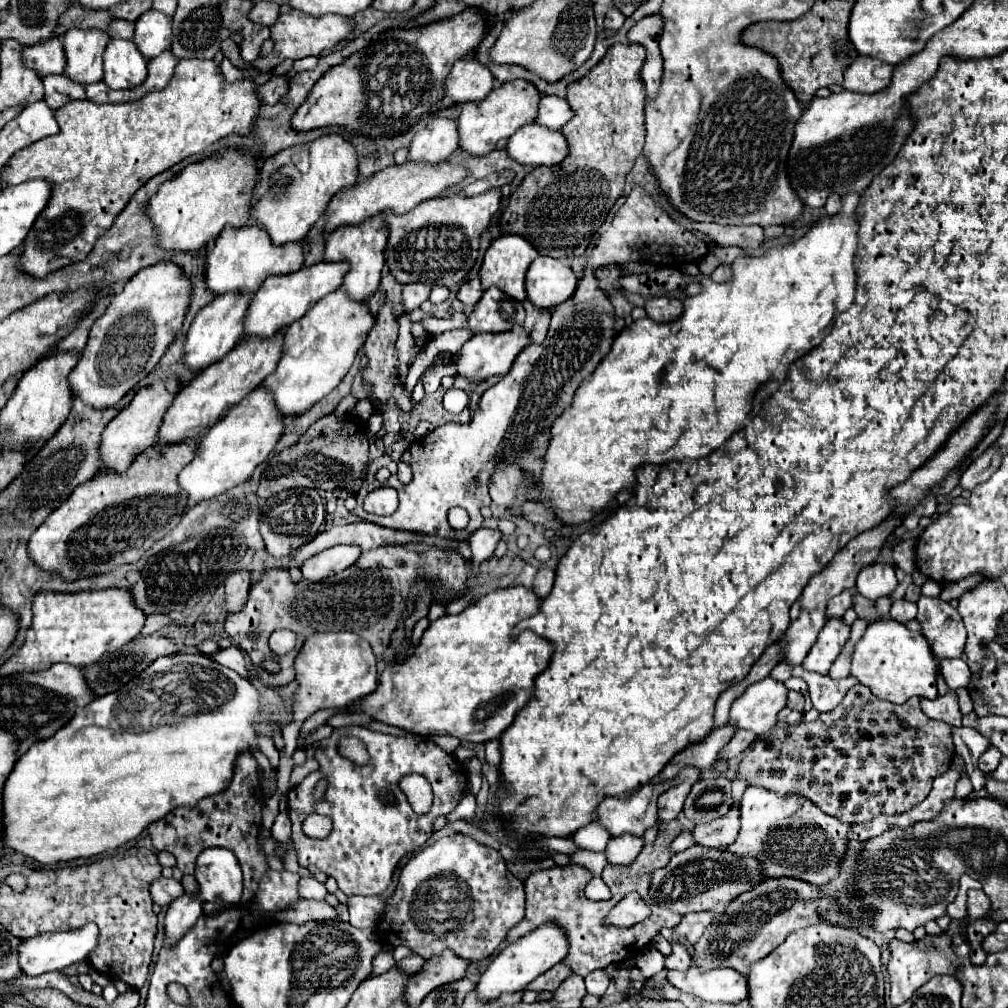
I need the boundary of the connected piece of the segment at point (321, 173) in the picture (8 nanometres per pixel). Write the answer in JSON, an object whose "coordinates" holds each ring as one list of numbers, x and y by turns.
{"coordinates":[[322,135,306,145,310,153,310,167,302,173,292,163,292,149,284,149,274,157,266,159,260,169,260,181,252,197,250,219,260,223,274,245,284,245,288,241,300,241,308,235,312,225,326,211,330,199,344,187,352,187,358,181,358,153,350,141,340,135]]}

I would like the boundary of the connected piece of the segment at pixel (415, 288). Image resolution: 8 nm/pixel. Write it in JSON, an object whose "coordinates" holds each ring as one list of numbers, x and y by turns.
{"coordinates":[[404,285,404,291,402,291,402,295,404,295,404,309,406,311,412,311,412,309,416,309,416,307,420,307,428,297,430,297,430,287,426,287,426,285]]}

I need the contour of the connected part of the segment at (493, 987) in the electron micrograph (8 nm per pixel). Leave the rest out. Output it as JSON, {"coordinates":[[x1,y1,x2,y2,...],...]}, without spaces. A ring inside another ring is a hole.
{"coordinates":[[554,923,540,925,538,929,526,933,522,939,518,939,516,943,510,943,506,949,502,949,494,957,494,961,488,965,488,969,484,971,484,975,478,983,478,997,484,1003,488,1003,492,999,498,999,502,993,524,991,524,987,530,981,534,981,538,975,546,973,556,963,560,963,562,957,566,957,566,953,568,953,566,933,562,933,562,929,558,929,558,925,554,925]]}

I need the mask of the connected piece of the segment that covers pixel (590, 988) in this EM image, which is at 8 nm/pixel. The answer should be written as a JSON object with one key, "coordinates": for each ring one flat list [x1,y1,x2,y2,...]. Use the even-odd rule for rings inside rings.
{"coordinates":[[596,969,592,975,588,975,586,979,586,991,592,993,592,995,604,995,604,991,608,989,608,983,610,983,610,977,604,973,604,969]]}

